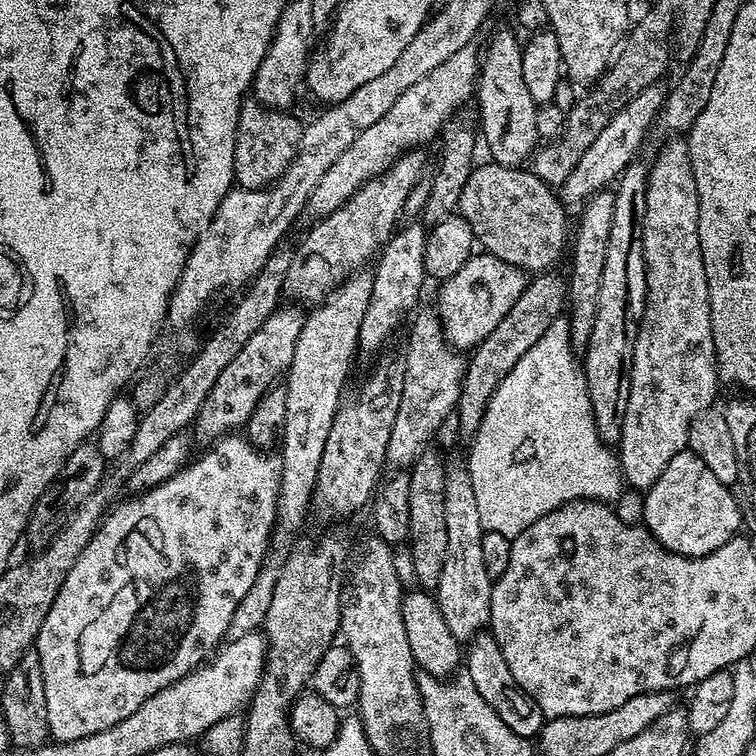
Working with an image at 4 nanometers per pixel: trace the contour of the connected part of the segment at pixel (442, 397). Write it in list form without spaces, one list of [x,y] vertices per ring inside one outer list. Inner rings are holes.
[[[435,311],[419,312],[411,317],[401,406],[390,433],[390,446],[386,450],[387,467],[392,470],[411,469],[412,463],[431,445],[428,443],[435,438],[436,431],[455,413],[463,384],[465,357],[444,337],[444,327]]]

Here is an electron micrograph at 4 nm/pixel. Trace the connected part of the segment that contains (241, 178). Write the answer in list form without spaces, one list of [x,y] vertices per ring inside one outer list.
[[[255,98],[245,99],[240,105],[238,126],[236,127],[236,179],[241,188],[266,188],[280,179],[291,166],[298,146],[302,142],[304,124],[288,110],[267,108]]]

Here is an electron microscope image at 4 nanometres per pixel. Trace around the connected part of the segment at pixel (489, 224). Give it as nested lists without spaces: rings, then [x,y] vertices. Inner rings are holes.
[[[487,162],[488,164],[477,163],[472,169],[470,178],[466,178],[466,187],[462,190],[462,198],[460,199],[460,207],[458,209],[459,215],[466,218],[466,222],[470,222],[470,230],[476,235],[479,247],[483,251],[490,253],[491,256],[497,256],[502,258],[502,262],[510,262],[523,268],[525,272],[529,274],[547,273],[549,270],[555,269],[556,263],[560,260],[560,255],[565,255],[566,249],[570,244],[570,220],[568,224],[568,216],[566,211],[566,205],[559,195],[554,191],[553,185],[542,182],[542,178],[535,176],[530,170],[525,170],[520,166],[502,166],[495,162]]]

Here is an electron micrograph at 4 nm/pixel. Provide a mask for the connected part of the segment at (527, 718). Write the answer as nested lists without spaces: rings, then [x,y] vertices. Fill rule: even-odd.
[[[491,631],[478,632],[467,641],[466,675],[470,678],[470,682],[474,682],[474,690],[482,694],[486,706],[490,706],[490,710],[494,710],[494,714],[498,714],[498,718],[502,718],[502,722],[506,722],[506,726],[514,730],[514,734],[525,738],[539,737],[546,717],[542,714],[538,702],[534,702],[534,698],[530,698],[522,690],[522,686],[514,682],[514,674],[510,674],[510,666],[506,666],[506,657]]]

